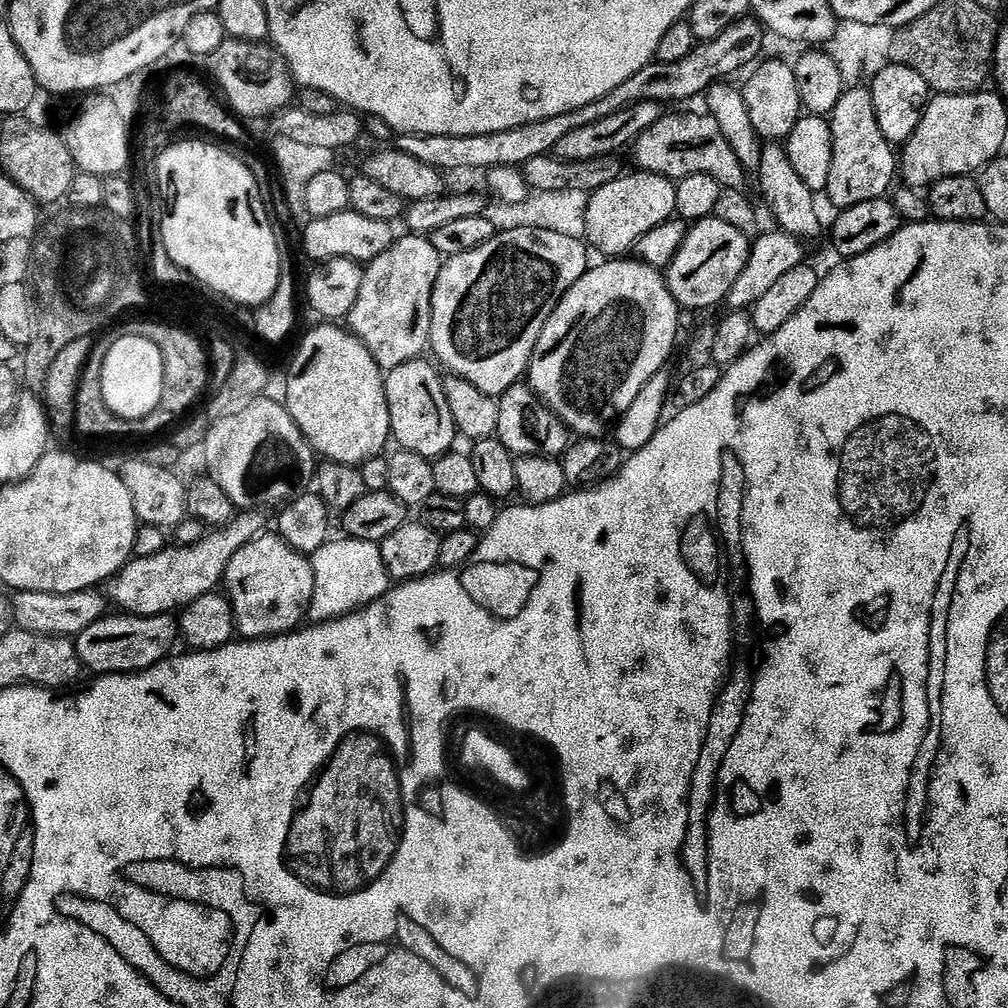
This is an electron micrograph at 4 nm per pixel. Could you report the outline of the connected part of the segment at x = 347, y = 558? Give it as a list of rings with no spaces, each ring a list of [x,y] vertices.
[[[333,539],[319,549],[320,557],[315,557],[316,594],[314,612],[321,621],[338,616],[347,616],[366,604],[373,604],[378,598],[387,596],[394,580],[388,577],[388,564],[384,561],[383,547],[365,540]]]

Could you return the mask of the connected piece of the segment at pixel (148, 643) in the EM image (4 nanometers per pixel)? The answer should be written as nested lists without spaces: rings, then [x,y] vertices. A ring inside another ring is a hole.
[[[127,614],[105,615],[94,626],[90,626],[80,636],[75,637],[74,643],[79,651],[81,661],[88,664],[96,671],[96,674],[127,674],[130,672],[142,672],[153,668],[161,660],[165,659],[173,651],[172,643],[176,640],[176,620],[172,614],[161,616],[130,616]]]

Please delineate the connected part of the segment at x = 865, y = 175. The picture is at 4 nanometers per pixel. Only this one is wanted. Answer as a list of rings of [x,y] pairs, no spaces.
[[[867,87],[848,88],[844,97],[838,102],[838,106],[830,114],[832,125],[832,149],[834,158],[832,159],[832,173],[828,179],[826,196],[832,199],[832,204],[836,210],[845,210],[858,206],[859,203],[870,202],[872,199],[887,197],[888,187],[892,184],[892,179],[898,176],[898,156],[894,151],[894,146],[884,137],[882,126],[878,124],[878,114],[876,106],[872,101],[872,93]]]

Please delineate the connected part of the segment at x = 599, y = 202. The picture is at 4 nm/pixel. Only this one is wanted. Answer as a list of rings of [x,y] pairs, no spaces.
[[[647,171],[633,172],[591,193],[586,214],[586,240],[595,251],[597,248],[598,251],[605,252],[605,257],[608,258],[620,258],[631,253],[628,251],[631,248],[633,251],[642,237],[673,219],[676,212],[677,185],[671,179]]]

